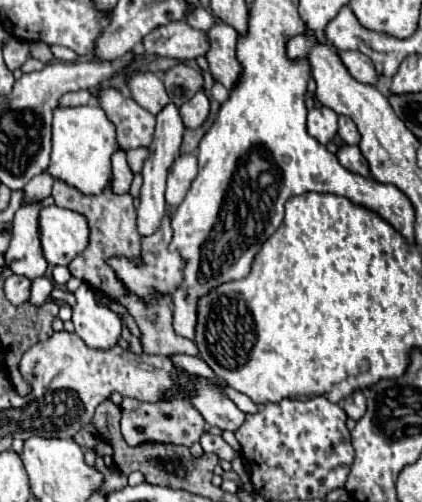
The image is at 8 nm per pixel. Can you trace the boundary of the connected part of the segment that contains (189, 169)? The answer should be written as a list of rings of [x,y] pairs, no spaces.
[[[180,154],[174,160],[174,164],[170,166],[170,172],[168,172],[168,186],[166,186],[166,204],[168,206],[176,208],[184,200],[196,172],[198,172],[198,168],[196,168],[194,154]]]

